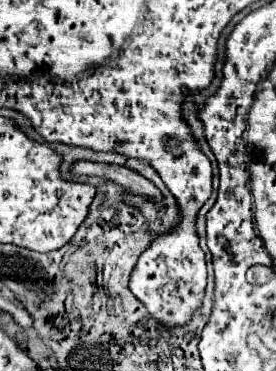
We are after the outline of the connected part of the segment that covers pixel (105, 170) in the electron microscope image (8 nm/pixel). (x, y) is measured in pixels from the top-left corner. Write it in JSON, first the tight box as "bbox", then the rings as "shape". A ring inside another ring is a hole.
{"bbox":[71,161,163,201],"shape":[[[75,161],[71,165],[73,175],[89,175],[89,177],[103,177],[107,181],[113,181],[123,187],[123,191],[141,195],[151,201],[161,201],[163,195],[149,179],[139,175],[137,171],[131,171],[121,165],[109,165],[109,163],[93,163],[93,161]]]}

